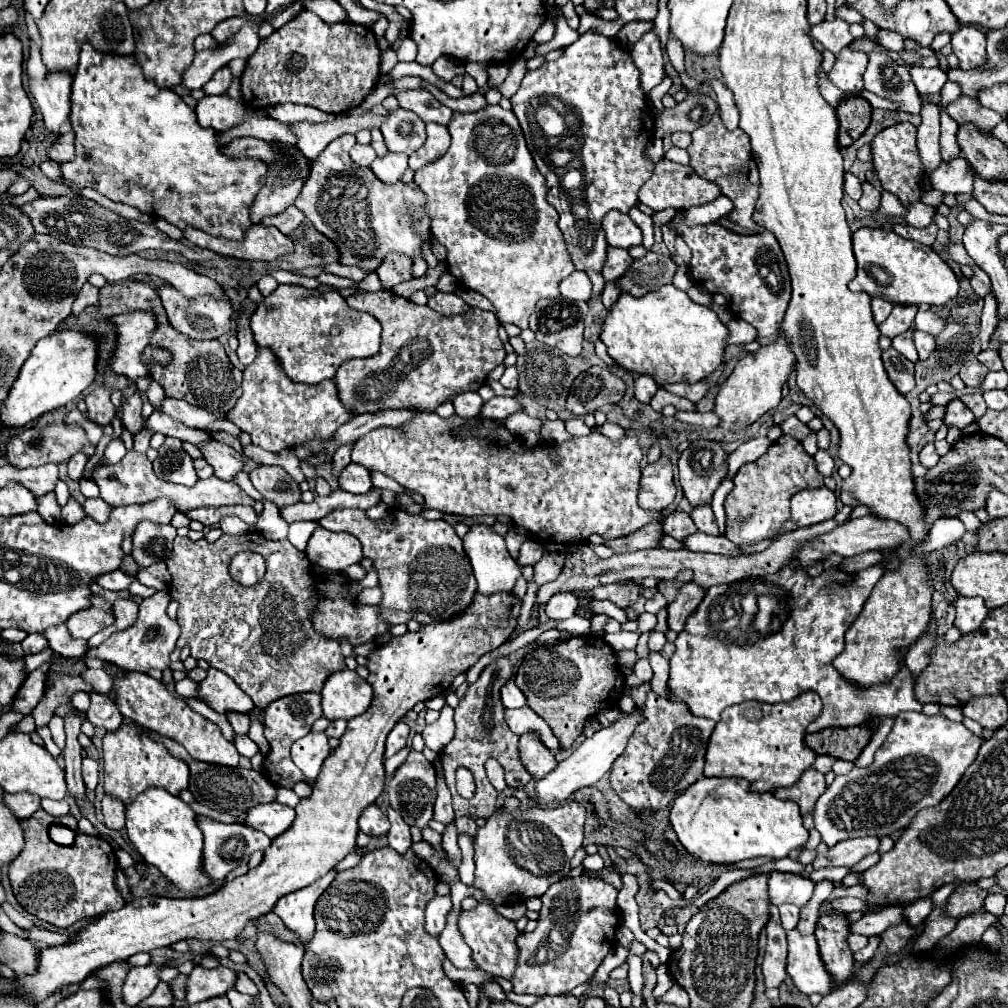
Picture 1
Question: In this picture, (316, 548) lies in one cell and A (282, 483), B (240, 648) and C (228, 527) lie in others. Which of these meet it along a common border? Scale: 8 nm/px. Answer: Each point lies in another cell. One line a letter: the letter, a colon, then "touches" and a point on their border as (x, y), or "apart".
A: apart
B: touches (307, 558)
C: apart

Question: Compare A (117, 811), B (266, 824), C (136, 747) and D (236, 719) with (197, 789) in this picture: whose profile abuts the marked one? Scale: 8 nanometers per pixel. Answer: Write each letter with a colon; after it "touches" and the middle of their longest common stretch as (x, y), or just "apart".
A: apart
B: touches (256, 805)
C: touches (173, 756)
D: apart

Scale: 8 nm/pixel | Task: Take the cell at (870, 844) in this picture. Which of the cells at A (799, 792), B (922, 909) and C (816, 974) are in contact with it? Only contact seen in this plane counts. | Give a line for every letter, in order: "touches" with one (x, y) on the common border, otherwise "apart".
A: apart
B: apart
C: apart

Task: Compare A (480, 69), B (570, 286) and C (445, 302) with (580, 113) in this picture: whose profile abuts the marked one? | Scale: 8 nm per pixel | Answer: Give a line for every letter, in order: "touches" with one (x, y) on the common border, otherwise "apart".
A: apart
B: touches (588, 278)
C: apart

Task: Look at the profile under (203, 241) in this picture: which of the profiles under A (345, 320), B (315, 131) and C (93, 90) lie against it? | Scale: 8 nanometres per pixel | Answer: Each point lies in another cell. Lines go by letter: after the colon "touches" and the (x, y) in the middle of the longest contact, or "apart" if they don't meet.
A: apart
B: apart
C: touches (218, 236)

